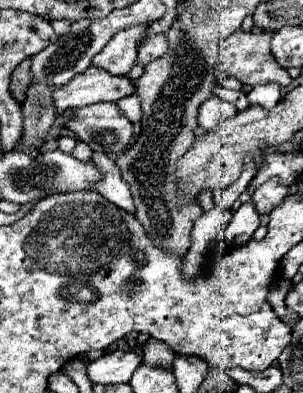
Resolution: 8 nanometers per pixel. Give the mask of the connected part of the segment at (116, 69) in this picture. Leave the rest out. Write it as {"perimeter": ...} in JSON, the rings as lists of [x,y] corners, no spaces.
{"perimeter":[[[147,25],[123,29],[93,57],[95,67],[109,75],[127,75],[137,59],[137,41],[143,37]]]}

